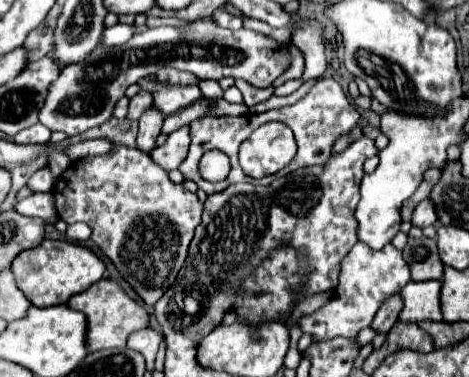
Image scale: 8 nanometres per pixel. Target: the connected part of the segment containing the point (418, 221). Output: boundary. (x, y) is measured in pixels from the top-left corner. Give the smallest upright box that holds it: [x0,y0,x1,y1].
[412,198,438,228]

